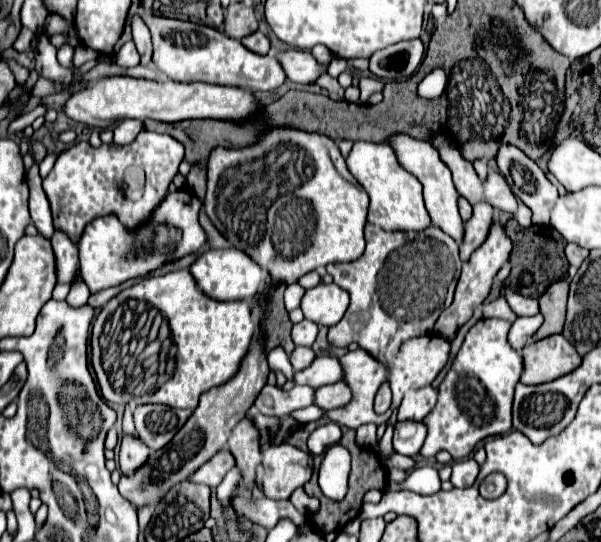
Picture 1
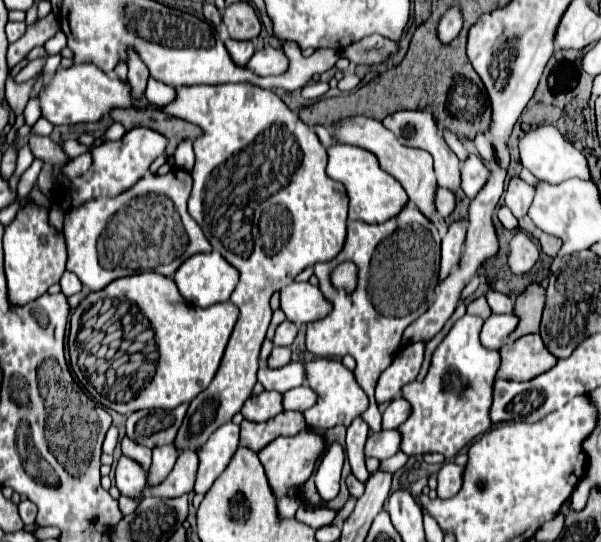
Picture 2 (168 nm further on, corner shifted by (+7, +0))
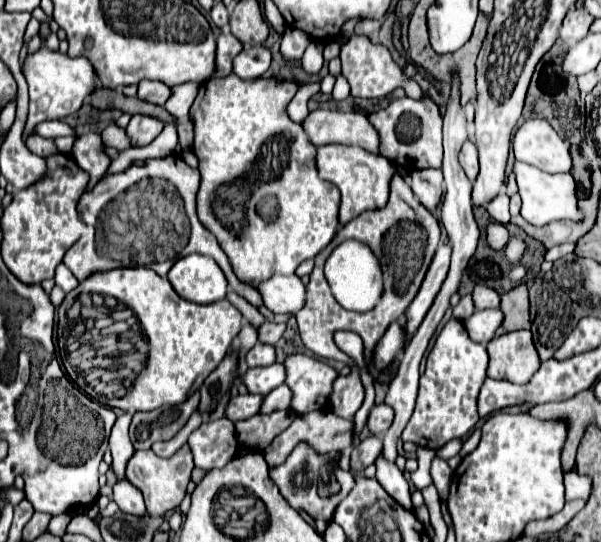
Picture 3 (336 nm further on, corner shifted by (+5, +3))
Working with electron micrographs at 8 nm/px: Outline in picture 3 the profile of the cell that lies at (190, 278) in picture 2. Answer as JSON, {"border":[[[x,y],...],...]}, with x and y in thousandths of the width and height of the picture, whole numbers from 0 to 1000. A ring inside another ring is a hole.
{"border":[[[314,470],[288,489],[278,515],[288,533],[321,559],[358,559],[378,548],[378,511],[354,474]]]}

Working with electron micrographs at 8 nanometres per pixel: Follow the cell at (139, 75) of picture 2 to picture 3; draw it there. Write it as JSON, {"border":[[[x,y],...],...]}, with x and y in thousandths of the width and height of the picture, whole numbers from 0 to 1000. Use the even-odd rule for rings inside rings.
{"border":[[[241,146],[241,149],[231,149],[228,161],[231,161],[228,179],[245,190],[258,190],[258,194],[271,194],[285,175],[285,164],[268,149],[245,149]]]}

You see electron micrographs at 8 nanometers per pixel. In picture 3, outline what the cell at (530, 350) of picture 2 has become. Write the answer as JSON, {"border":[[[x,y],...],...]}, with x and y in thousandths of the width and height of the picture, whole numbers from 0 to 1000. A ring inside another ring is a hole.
{"border":[[[854,611],[824,622],[810,637],[810,648],[817,659],[810,696],[817,699],[840,699],[870,710],[900,673],[880,611]]]}

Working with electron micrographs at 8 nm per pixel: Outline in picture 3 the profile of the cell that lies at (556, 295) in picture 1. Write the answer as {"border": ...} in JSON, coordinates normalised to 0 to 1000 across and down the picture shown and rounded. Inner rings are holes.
{"border":[[[874,522],[860,526],[834,548],[834,574],[840,581],[840,592],[827,607],[827,618],[880,607],[880,533]]]}

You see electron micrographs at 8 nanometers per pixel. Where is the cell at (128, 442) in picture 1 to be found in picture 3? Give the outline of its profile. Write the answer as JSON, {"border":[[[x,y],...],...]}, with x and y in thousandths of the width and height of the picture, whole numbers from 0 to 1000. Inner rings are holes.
{"border":[[[205,880],[201,887],[195,887],[195,895],[188,899],[188,924],[198,932],[198,939],[205,946],[241,950],[238,910],[228,899],[221,899],[221,891],[211,880]]]}

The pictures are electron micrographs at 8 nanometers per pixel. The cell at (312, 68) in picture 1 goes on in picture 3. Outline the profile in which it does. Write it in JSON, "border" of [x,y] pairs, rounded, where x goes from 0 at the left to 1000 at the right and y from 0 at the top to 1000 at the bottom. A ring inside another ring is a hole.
{"border":[[[438,83],[408,87],[388,113],[388,135],[401,146],[438,142],[451,120],[451,94]]]}

